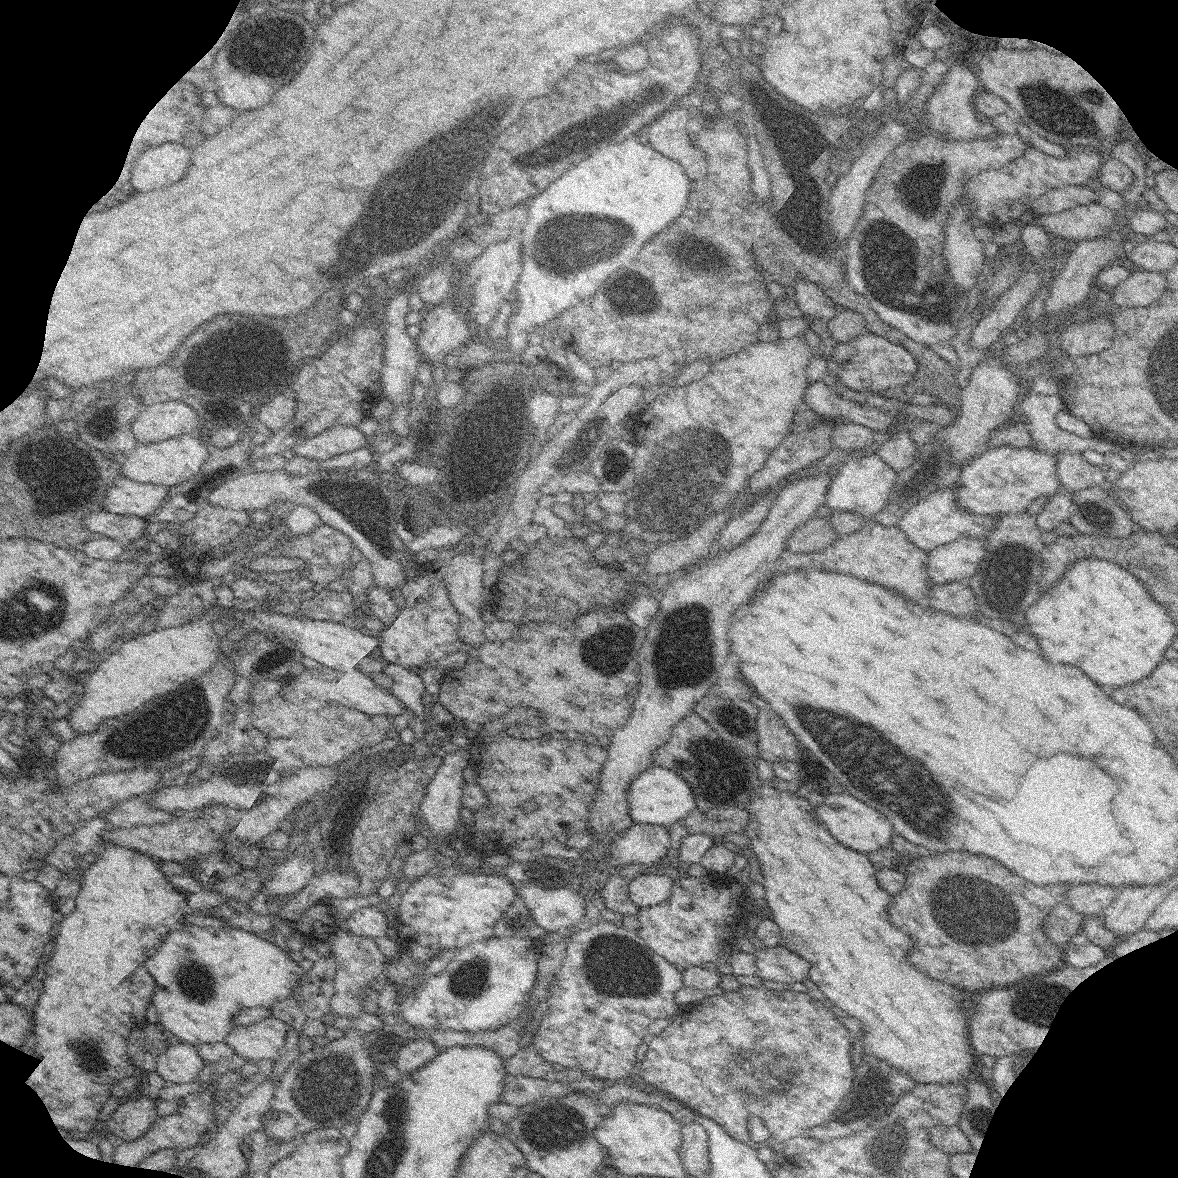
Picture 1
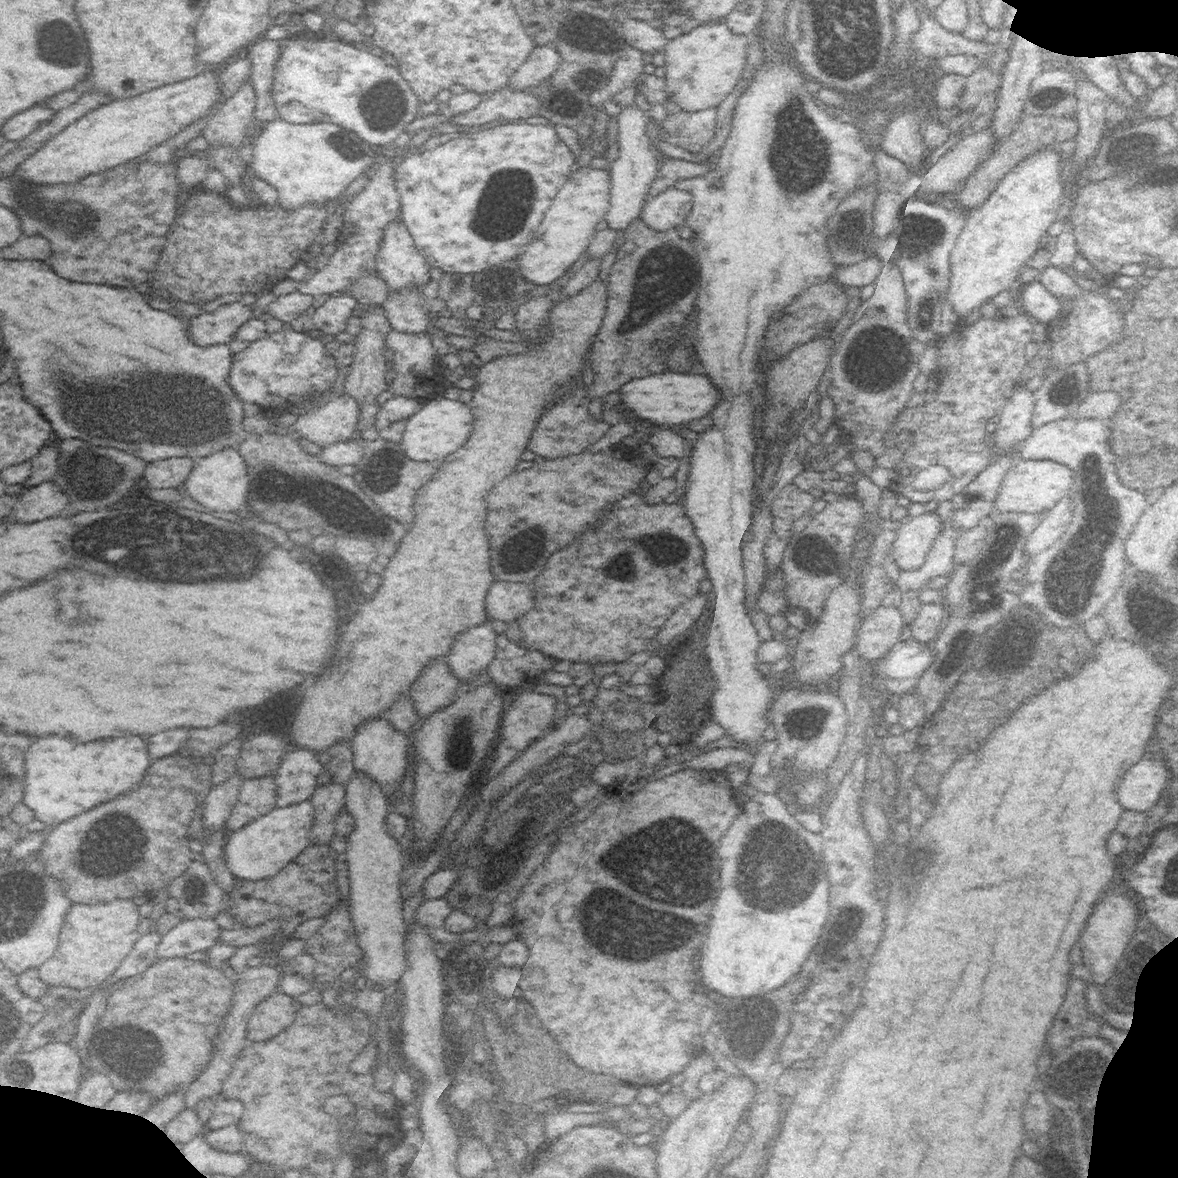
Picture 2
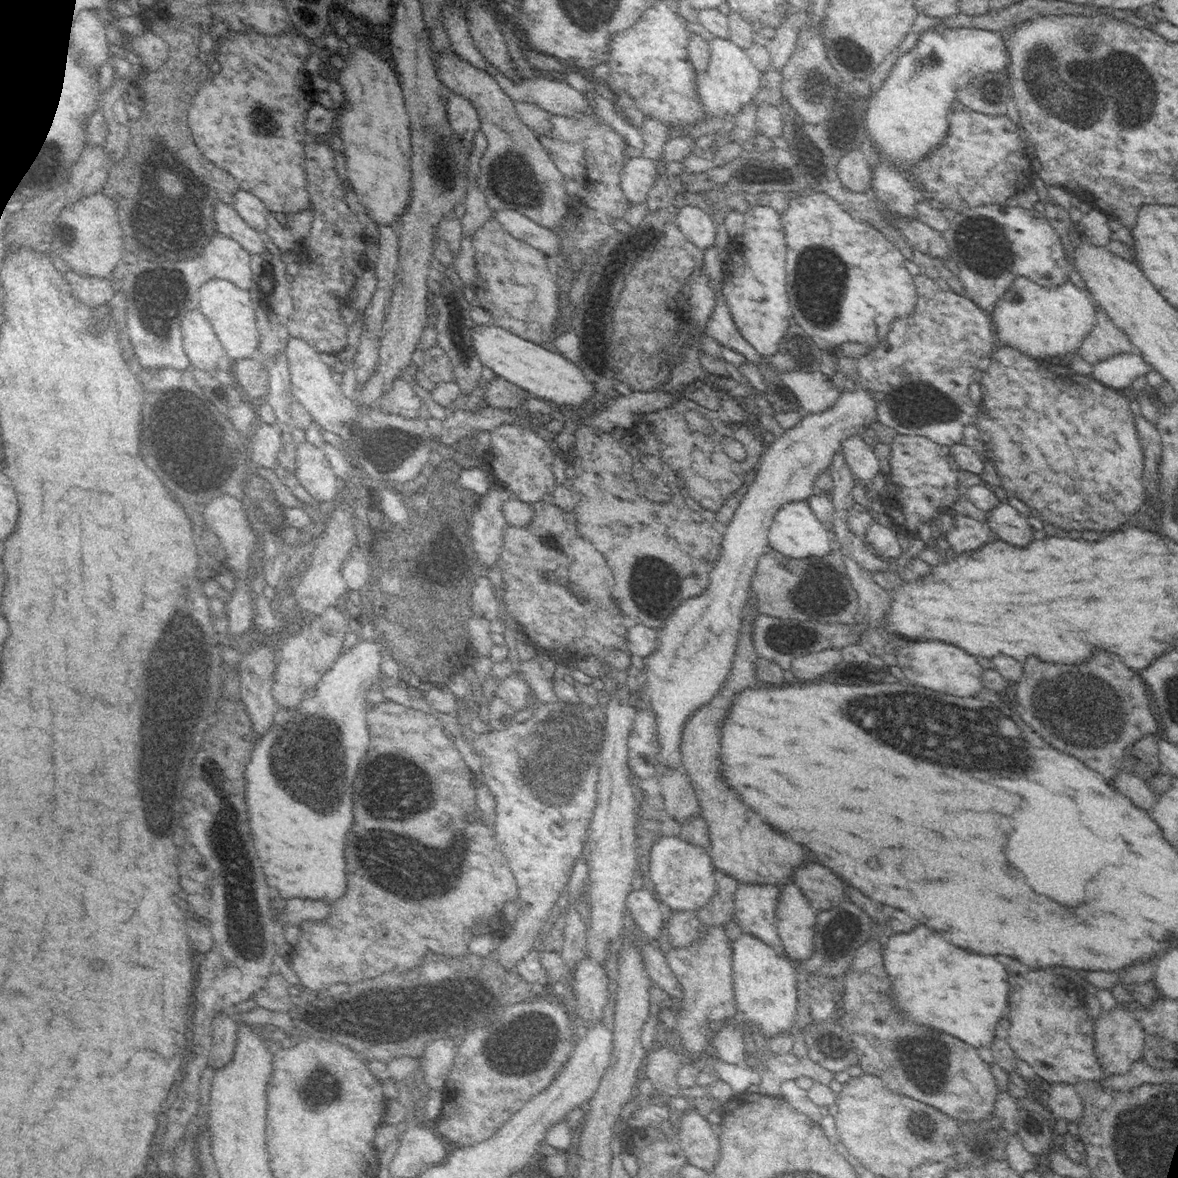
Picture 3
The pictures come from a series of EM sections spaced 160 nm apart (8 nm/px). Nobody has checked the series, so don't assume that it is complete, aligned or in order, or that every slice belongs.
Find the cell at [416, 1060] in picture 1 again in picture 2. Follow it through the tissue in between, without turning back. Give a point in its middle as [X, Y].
[542, 63]

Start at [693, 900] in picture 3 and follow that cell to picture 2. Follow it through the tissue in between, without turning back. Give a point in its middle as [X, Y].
[378, 747]

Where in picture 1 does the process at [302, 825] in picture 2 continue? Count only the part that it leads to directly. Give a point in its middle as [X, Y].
[1004, 480]

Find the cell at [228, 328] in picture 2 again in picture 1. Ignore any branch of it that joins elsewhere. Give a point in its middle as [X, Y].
[777, 963]

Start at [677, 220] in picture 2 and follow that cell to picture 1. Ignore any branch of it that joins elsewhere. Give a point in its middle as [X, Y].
[368, 922]

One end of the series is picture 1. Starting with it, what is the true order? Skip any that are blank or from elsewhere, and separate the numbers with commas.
1, 3, 2

